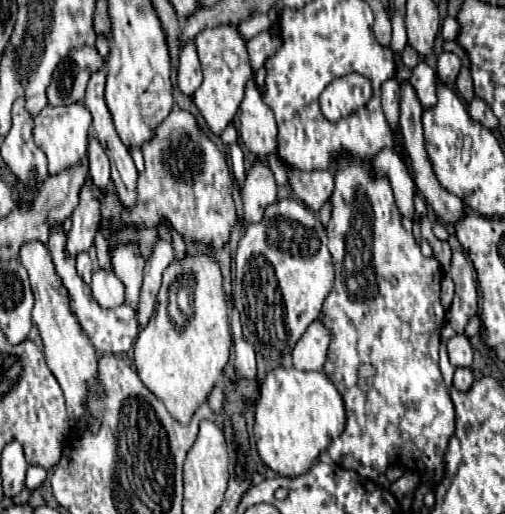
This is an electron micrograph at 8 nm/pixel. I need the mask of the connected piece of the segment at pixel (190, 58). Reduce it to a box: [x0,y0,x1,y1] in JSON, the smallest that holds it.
[178,42,202,96]

